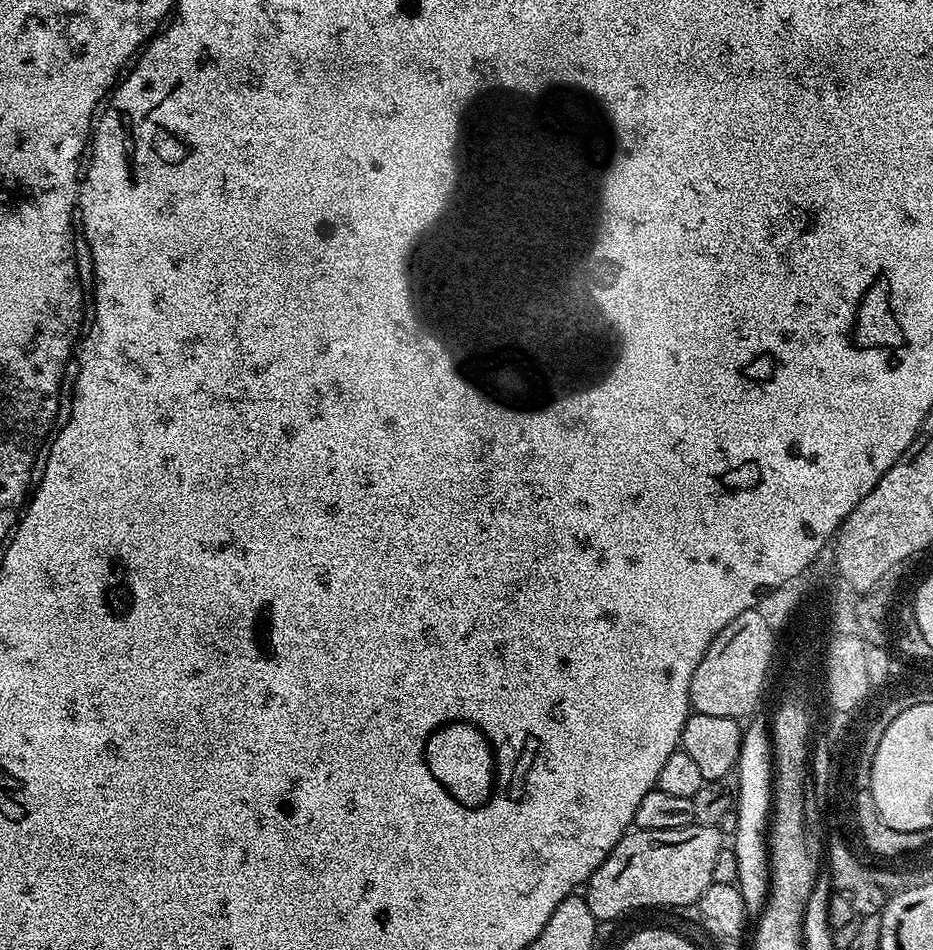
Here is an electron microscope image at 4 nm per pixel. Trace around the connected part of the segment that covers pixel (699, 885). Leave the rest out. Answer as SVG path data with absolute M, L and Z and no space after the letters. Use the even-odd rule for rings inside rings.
M694 823L686 826L682 830L642 830L636 828L628 831L619 842L614 846L614 850L610 850L610 854L602 862L602 866L598 866L598 870L594 870L594 874L588 879L586 885L586 899L590 910L594 914L594 918L598 922L604 920L616 920L623 912L628 912L631 908L684 908L687 904L695 905L699 901L700 896L712 885L712 875L714 874L714 861L718 858L722 847L722 837L719 827L710 824Z

